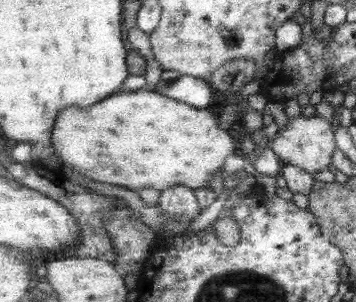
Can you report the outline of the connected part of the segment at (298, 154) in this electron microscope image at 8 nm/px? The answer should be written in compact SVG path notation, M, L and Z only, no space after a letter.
M300 114L299 116L294 116L290 118L290 124L285 129L280 129L277 133L273 148L286 165L303 168L313 175L319 174L319 172L331 168L338 150L333 122L318 115L307 117L304 114Z

